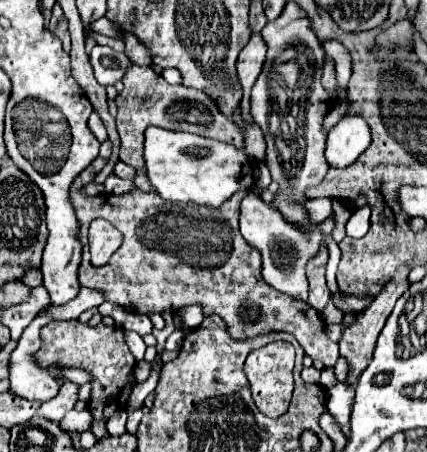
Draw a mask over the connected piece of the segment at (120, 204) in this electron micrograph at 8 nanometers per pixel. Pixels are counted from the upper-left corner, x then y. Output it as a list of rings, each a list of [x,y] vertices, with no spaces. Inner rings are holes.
[[[110,140],[101,143],[98,158],[76,177],[70,190],[72,204],[80,220],[80,240],[84,244],[78,272],[84,288],[98,290],[106,302],[114,302],[136,314],[148,314],[148,310],[176,312],[182,306],[200,304],[204,316],[218,314],[224,318],[228,334],[232,334],[236,340],[256,338],[270,332],[288,332],[300,342],[312,360],[320,360],[330,368],[336,364],[340,358],[338,342],[332,342],[326,336],[320,314],[308,306],[308,302],[280,294],[260,276],[260,252],[252,248],[238,230],[240,200],[246,196],[246,192],[236,192],[220,208],[164,202],[156,190],[134,190],[124,196],[102,194],[90,198],[82,188],[94,180],[111,152]],[[96,218],[108,220],[124,234],[122,246],[104,266],[88,266],[88,226]],[[244,300],[260,304],[262,318],[256,324],[246,324],[238,316],[238,308]]]

